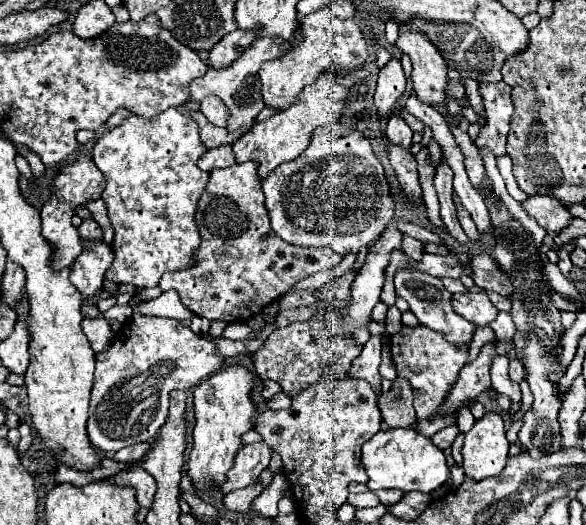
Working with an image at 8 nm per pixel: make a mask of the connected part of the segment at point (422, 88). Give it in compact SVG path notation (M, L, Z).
M400 26L396 46L412 60L412 84L418 98L426 104L446 100L444 86L448 82L448 66L442 54L438 54L436 46L432 46L428 36L420 34L420 30L416 28Z

